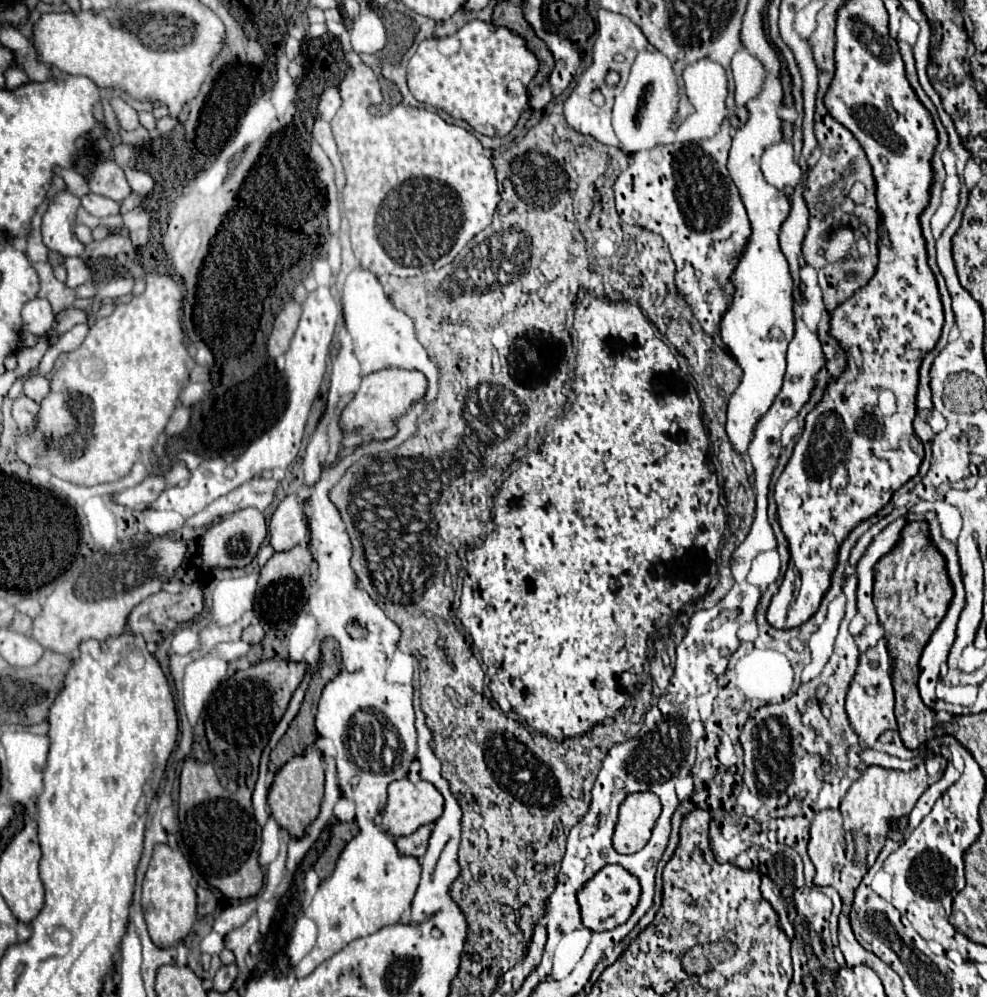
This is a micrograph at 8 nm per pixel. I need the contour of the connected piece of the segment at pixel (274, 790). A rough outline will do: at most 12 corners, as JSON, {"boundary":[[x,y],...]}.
{"boundary":[[316,746],[286,762],[268,806],[274,820],[302,838],[324,798]]}

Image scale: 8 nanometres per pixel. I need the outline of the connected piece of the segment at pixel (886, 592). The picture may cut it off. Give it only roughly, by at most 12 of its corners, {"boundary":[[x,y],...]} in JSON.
{"boundary":[[926,520],[908,522],[874,572],[878,616],[952,600]]}

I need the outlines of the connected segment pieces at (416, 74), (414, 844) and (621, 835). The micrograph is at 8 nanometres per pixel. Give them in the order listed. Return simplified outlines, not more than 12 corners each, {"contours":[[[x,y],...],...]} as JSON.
{"contours":[[[492,22],[420,42],[412,96],[506,136],[528,108],[538,58]],[[426,824],[396,838],[402,854],[422,858],[432,828]],[[626,796],[614,830],[616,852],[634,854],[652,836],[660,798]]]}

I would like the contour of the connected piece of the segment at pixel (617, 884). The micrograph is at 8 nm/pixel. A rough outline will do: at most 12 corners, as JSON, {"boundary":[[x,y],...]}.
{"boundary":[[618,864],[578,892],[584,926],[604,932],[636,910],[638,878]]}

